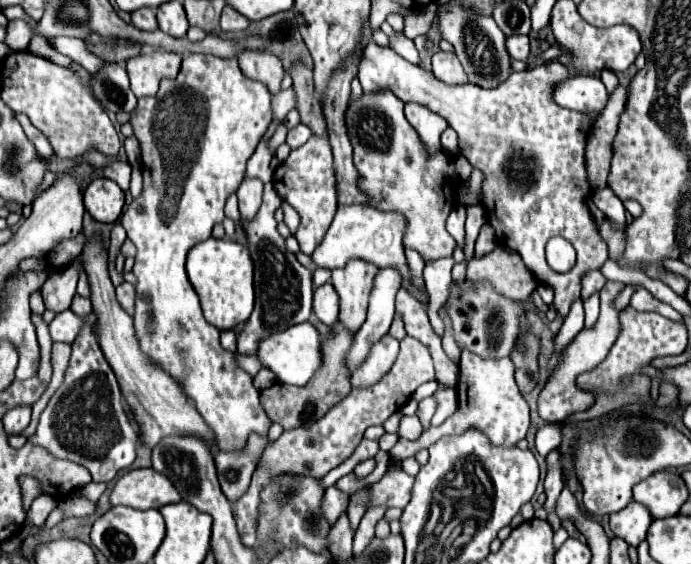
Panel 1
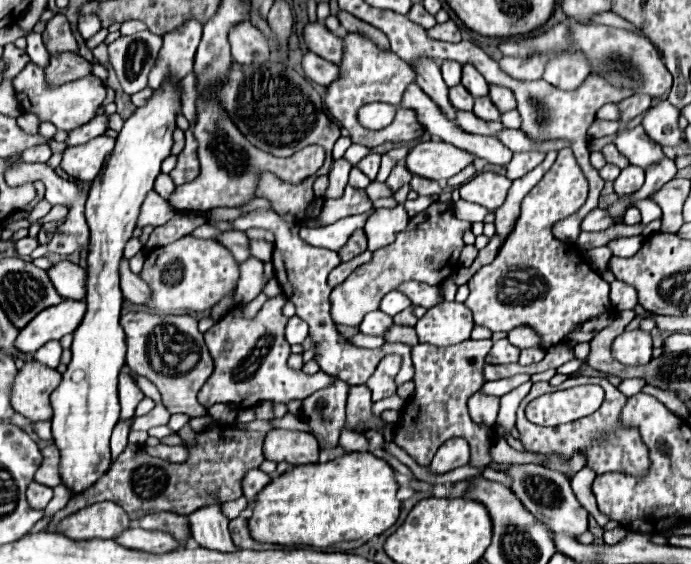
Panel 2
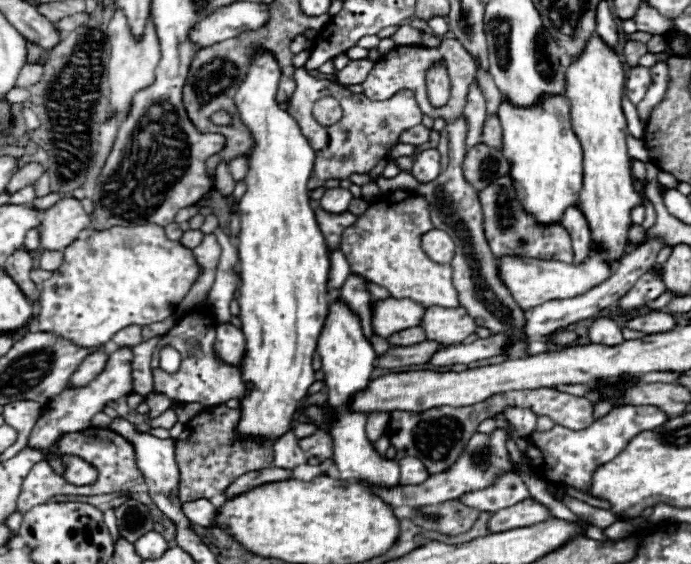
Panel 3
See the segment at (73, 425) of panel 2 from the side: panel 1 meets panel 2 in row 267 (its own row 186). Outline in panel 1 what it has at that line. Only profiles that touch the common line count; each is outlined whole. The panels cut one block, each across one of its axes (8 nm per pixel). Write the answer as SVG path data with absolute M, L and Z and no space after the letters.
M96 178L84 192L84 206L98 222L116 222L124 208L124 192L120 186L106 178Z

